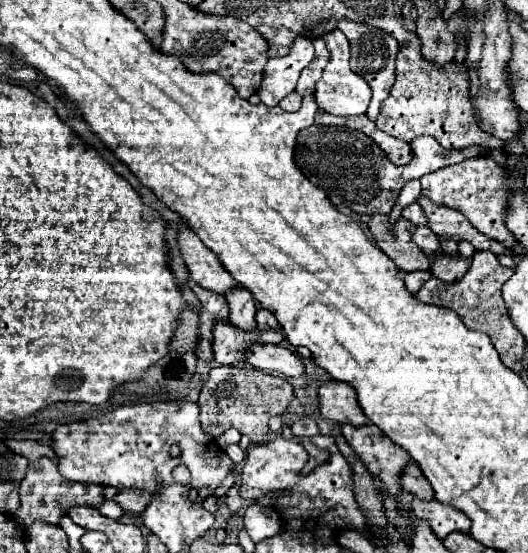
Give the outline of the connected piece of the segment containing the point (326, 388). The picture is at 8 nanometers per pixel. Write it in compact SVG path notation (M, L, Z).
M325 381L319 387L319 411L323 417L343 425L365 425L365 413L357 403L355 389L341 381Z

